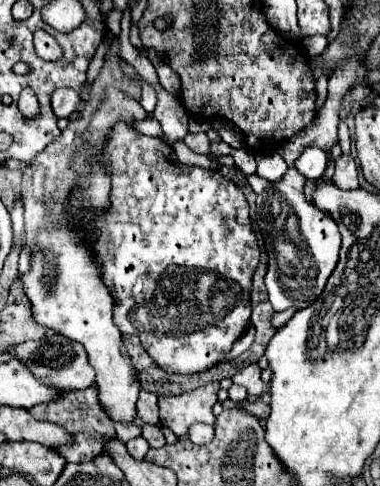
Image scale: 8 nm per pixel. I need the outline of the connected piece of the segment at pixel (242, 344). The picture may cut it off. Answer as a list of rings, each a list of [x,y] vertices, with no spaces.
[[[251,325],[249,329],[247,329],[247,333],[243,333],[237,341],[235,341],[235,345],[231,347],[231,351],[229,351],[229,355],[223,359],[223,361],[233,361],[233,359],[237,359],[243,351],[247,351],[249,347],[251,347],[251,343],[253,343],[253,339],[255,339],[255,327]]]

